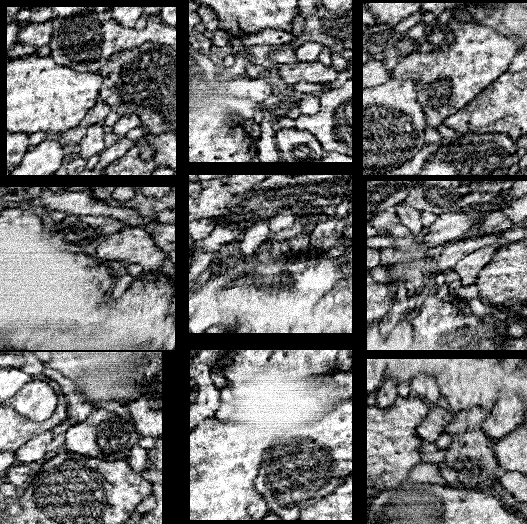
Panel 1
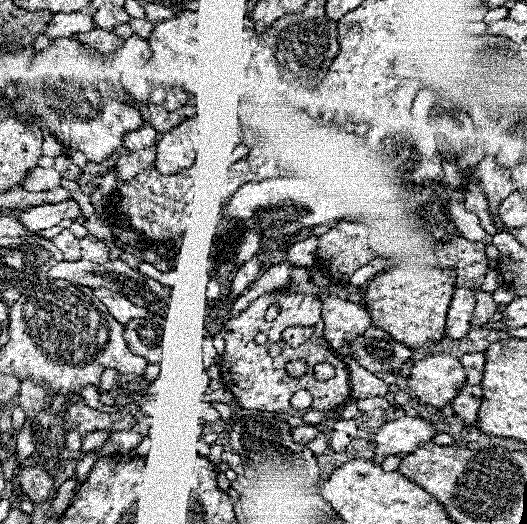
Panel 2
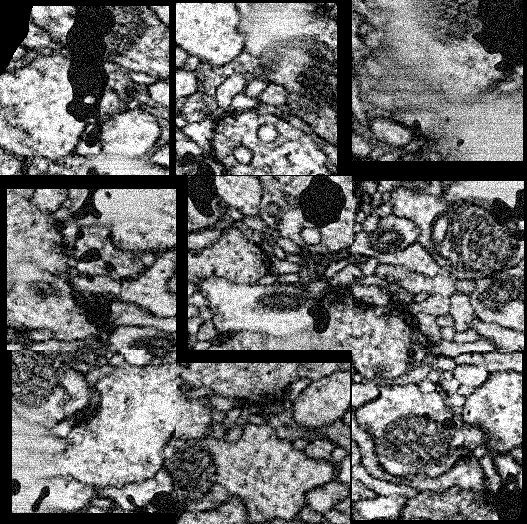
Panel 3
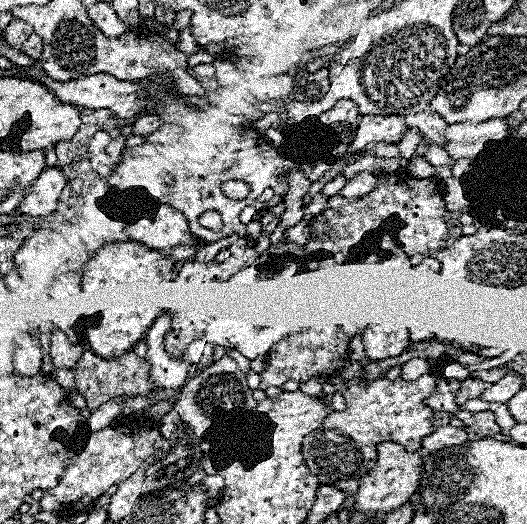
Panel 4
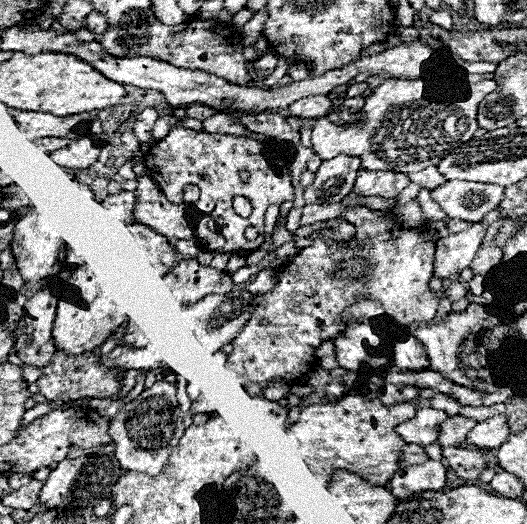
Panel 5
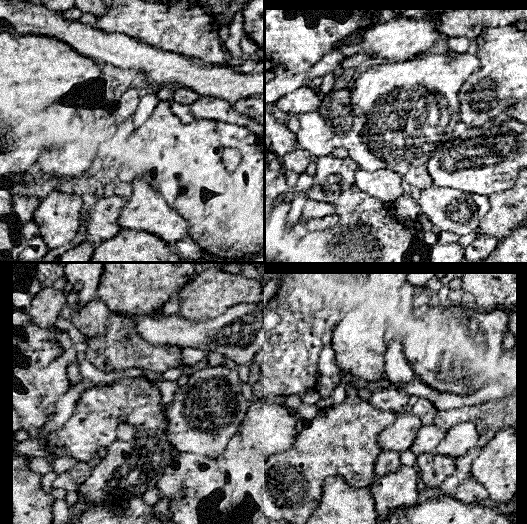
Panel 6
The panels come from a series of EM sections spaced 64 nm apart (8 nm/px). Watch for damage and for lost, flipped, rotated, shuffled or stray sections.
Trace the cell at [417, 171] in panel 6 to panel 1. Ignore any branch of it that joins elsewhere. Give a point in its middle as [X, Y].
[409, 217]

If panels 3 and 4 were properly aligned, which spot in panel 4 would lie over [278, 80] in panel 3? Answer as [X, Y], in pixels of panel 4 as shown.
[137, 111]

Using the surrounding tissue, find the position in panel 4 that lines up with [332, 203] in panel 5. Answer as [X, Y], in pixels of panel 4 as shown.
[343, 152]

